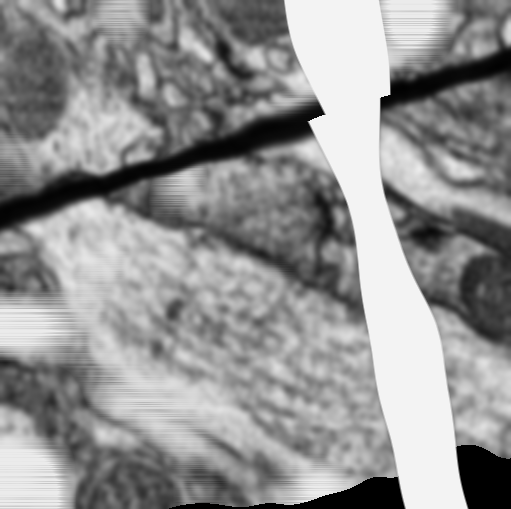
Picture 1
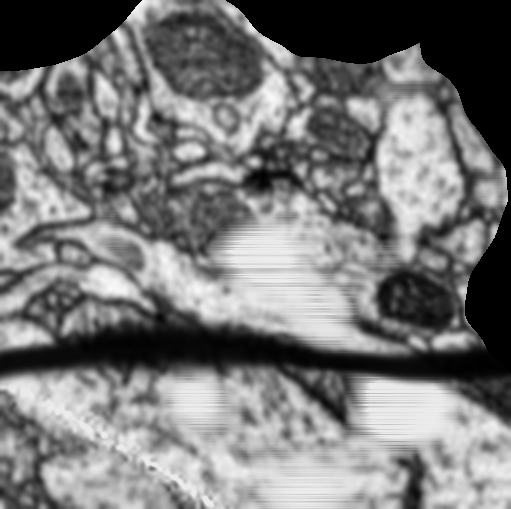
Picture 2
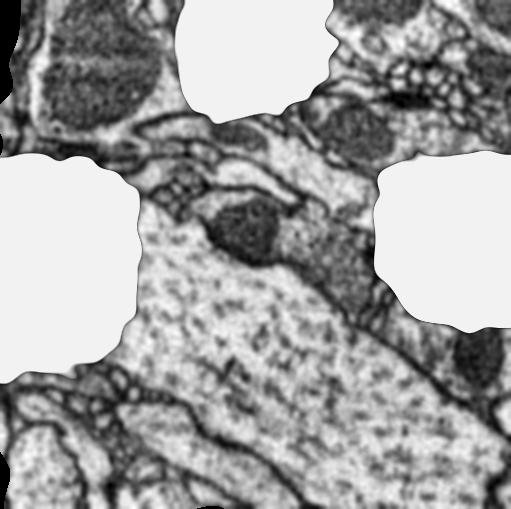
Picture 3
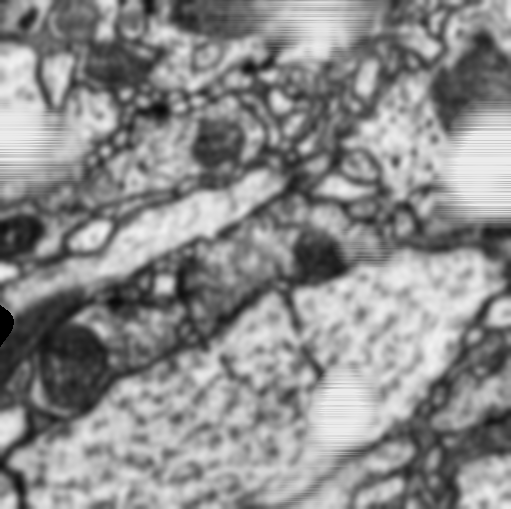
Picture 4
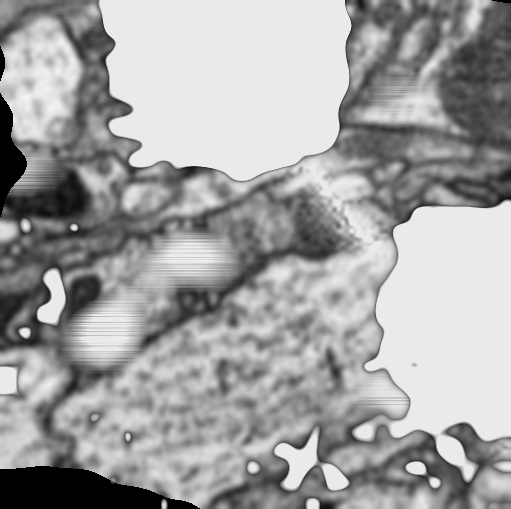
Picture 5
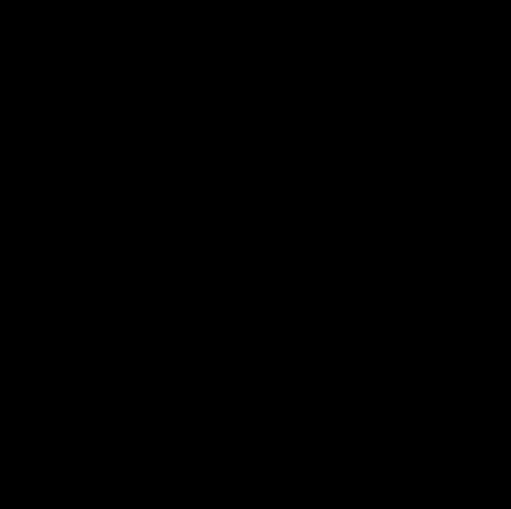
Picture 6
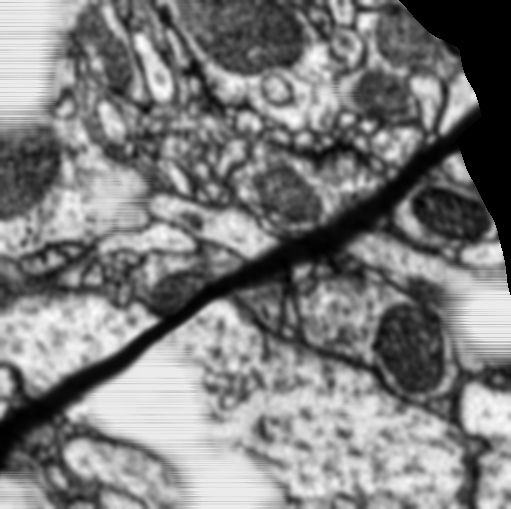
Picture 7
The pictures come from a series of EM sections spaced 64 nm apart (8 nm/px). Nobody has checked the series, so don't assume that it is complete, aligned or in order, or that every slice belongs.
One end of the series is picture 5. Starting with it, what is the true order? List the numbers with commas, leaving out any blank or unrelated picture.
5, 3, 2, 7, 4, 1

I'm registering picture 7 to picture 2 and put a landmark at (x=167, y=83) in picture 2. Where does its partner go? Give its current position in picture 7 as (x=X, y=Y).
(x=218, y=58)

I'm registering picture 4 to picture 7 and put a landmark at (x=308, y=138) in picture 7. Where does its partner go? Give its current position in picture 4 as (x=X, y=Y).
(x=182, y=98)

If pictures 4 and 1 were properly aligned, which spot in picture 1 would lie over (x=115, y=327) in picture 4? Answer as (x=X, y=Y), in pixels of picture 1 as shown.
(x=443, y=256)

